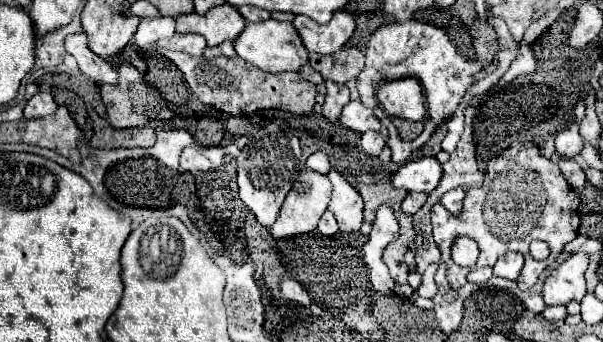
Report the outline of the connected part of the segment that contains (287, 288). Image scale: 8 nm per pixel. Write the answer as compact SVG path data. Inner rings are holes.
M284 278L282 284L280 284L280 290L284 294L286 300L292 300L292 302L298 302L300 306L310 306L312 300L308 298L308 292L292 278Z

